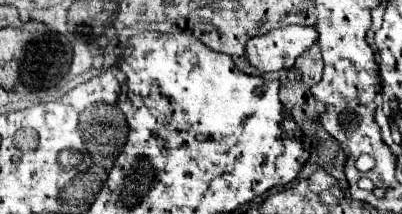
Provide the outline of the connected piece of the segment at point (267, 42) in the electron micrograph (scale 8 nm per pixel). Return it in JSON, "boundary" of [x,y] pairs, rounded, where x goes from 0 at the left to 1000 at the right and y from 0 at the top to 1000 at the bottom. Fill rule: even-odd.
{"boundary":[[[721,117],[682,136],[662,164],[627,173],[612,201],[612,276],[637,322],[726,322],[741,257],[751,257],[781,192],[791,154],[781,126]]]}

